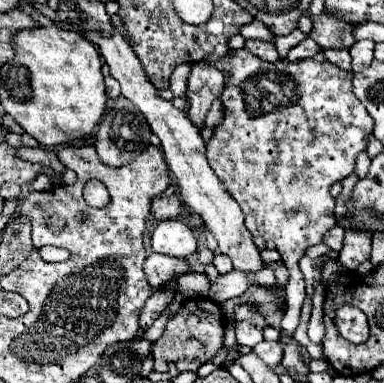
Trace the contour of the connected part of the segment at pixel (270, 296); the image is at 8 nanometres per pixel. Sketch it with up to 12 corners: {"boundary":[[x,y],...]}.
{"boundary":[[250,285],[221,305],[226,317],[254,303],[266,323],[282,333],[286,297],[270,287]]}

